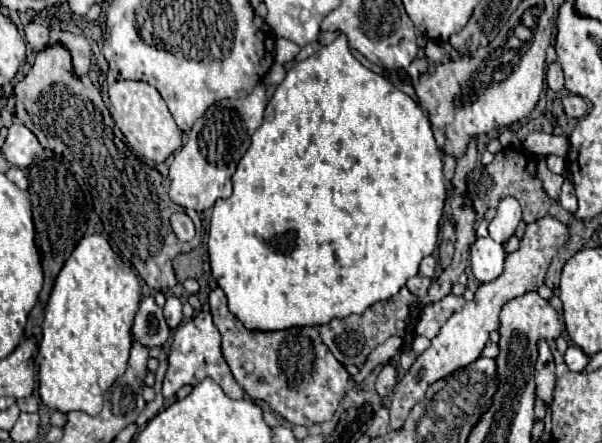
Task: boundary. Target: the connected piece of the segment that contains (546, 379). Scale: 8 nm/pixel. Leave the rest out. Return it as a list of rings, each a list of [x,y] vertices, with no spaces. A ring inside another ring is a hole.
[[[541,339],[541,343],[537,343],[537,349],[539,349],[539,357],[535,363],[537,395],[545,403],[549,403],[553,397],[553,387],[555,387],[555,359],[553,359],[553,353],[545,339]]]

